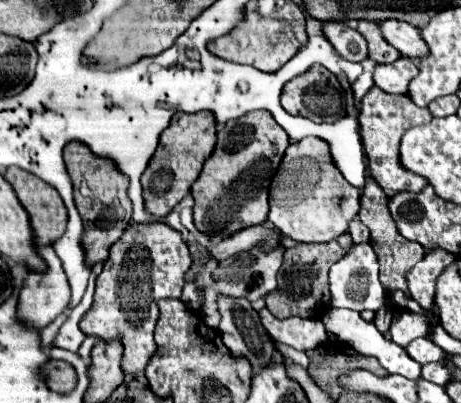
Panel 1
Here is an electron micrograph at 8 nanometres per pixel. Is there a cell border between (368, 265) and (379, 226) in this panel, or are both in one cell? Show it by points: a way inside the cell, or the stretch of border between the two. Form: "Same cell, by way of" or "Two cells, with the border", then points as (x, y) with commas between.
Two cells, with the border (369, 243), (372, 245), (372, 248), (376, 253), (379, 264), (379, 279), (387, 293)

